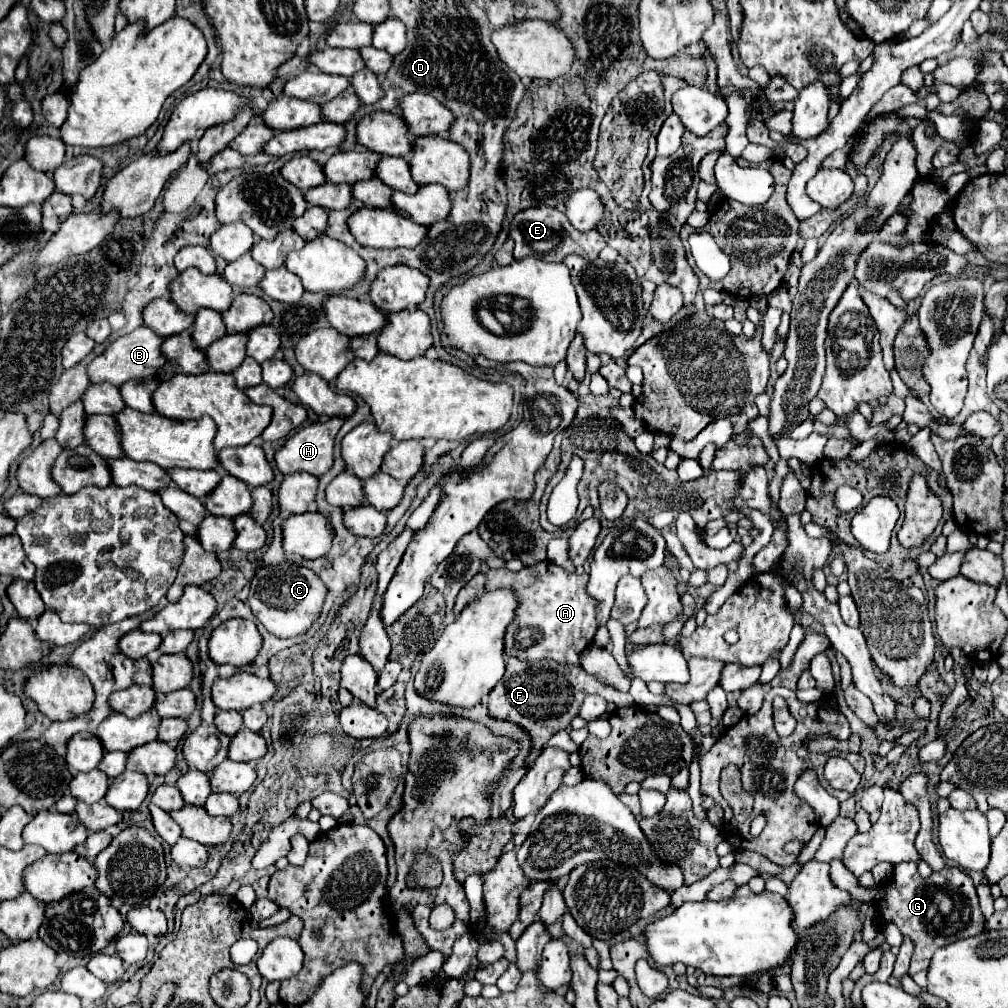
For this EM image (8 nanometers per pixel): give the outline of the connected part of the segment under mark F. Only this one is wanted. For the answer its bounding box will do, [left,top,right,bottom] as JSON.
[488,658,634,764]

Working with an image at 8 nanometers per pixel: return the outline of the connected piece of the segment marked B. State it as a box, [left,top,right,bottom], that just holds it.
[88,326,164,386]

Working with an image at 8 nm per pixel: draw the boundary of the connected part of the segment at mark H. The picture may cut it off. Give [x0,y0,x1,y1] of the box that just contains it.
[274,418,342,478]

